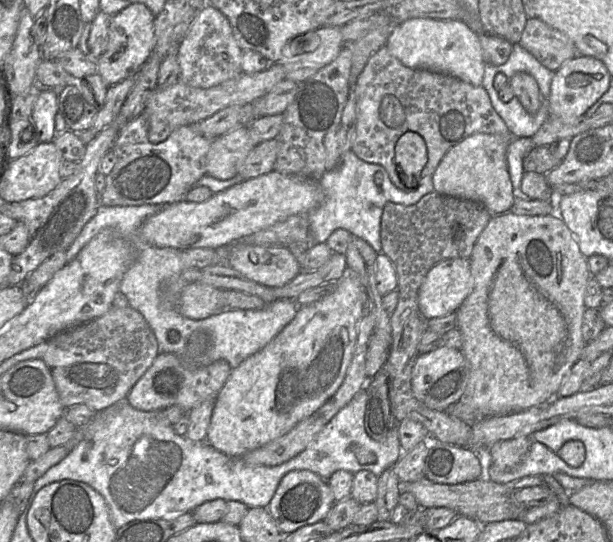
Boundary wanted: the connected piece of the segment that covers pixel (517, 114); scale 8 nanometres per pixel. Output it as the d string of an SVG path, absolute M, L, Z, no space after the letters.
M485 63L482 86L487 91L493 108L503 119L512 136L515 138L532 137L549 117L548 99L541 95L541 106L536 113L527 112L516 96L508 103L502 102L493 86L494 78L498 73L506 75L502 65L504 64L496 66Z

